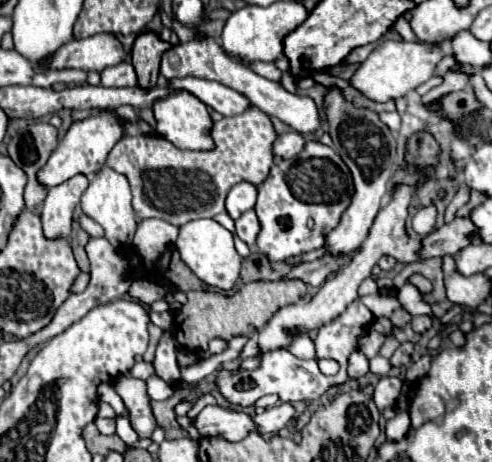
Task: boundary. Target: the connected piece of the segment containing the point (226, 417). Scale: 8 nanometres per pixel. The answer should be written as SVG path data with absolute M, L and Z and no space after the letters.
M205 406L195 418L195 426L203 436L221 436L229 442L239 442L257 430L249 414L227 412L221 406Z

